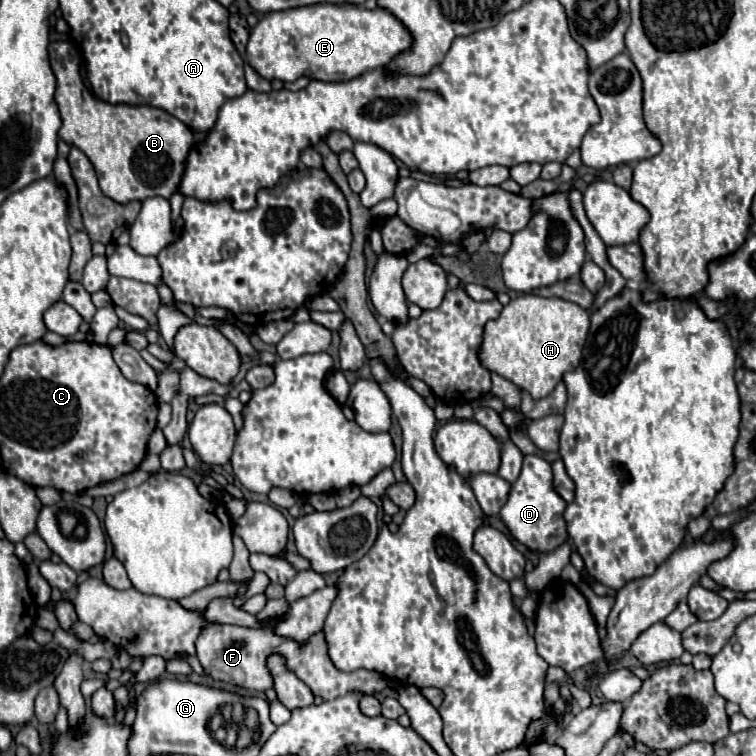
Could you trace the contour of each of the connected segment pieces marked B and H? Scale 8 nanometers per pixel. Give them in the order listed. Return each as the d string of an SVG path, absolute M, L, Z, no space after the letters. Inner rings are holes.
M53 42L49 44L49 60L53 74L57 78L57 90L55 90L55 100L59 106L61 114L61 128L59 136L69 144L87 154L91 164L95 166L97 178L101 180L101 190L107 194L111 200L119 204L127 204L133 200L147 200L153 196L169 198L171 194L177 192L179 182L185 172L185 160L187 154L193 146L193 130L187 128L183 122L179 122L175 116L167 114L165 110L151 108L151 106L125 106L125 104L105 104L101 100L95 100L87 88L81 82L79 74L79 48L71 42Z
M533 294L519 296L503 308L497 320L485 326L485 338L483 338L481 352L479 352L481 364L487 370L493 370L505 376L521 390L527 390L535 400L545 398L563 380L565 372L571 372L575 370L575 366L579 366L579 358L581 358L581 352L587 340L589 324L591 324L589 312L583 310L581 306L575 306L573 302L567 302L561 298L543 298L543 296L533 296Z

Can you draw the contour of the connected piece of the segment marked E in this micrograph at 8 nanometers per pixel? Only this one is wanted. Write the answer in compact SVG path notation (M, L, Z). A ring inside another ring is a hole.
M313 4L301 6L281 12L265 14L259 24L251 30L249 44L247 44L247 62L267 80L281 80L293 82L299 76L323 80L323 82L347 82L351 78L361 76L367 70L383 68L391 64L399 54L411 50L413 38L411 32L389 12L383 8L367 10L355 4Z

